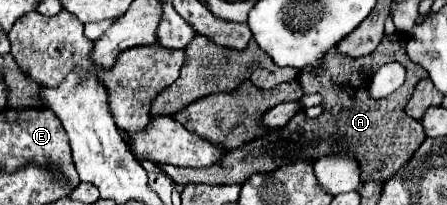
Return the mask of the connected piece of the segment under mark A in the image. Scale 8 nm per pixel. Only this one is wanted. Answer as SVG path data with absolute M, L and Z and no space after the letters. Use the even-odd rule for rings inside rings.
M391 33L385 35L379 47L365 57L349 57L339 53L335 47L331 47L323 63L315 69L305 69L299 77L299 83L305 93L319 93L323 97L321 107L325 109L321 117L309 119L301 113L297 113L285 127L273 129L263 137L257 137L253 141L243 143L237 149L225 151L225 155L211 167L201 169L181 169L173 165L161 165L161 169L177 183L211 183L211 185L225 185L225 183L245 183L253 173L271 173L285 165L293 165L297 161L317 161L319 157L331 155L331 153L351 153L359 167L361 167L361 183L387 183L419 149L419 145L425 141L425 131L421 121L409 117L405 113L405 105L413 95L413 89L419 79L427 77L427 71L423 71L421 65L413 63L407 57L407 33ZM399 61L407 69L405 83L389 97L385 99L373 99L369 95L369 85L373 73L389 63Z

